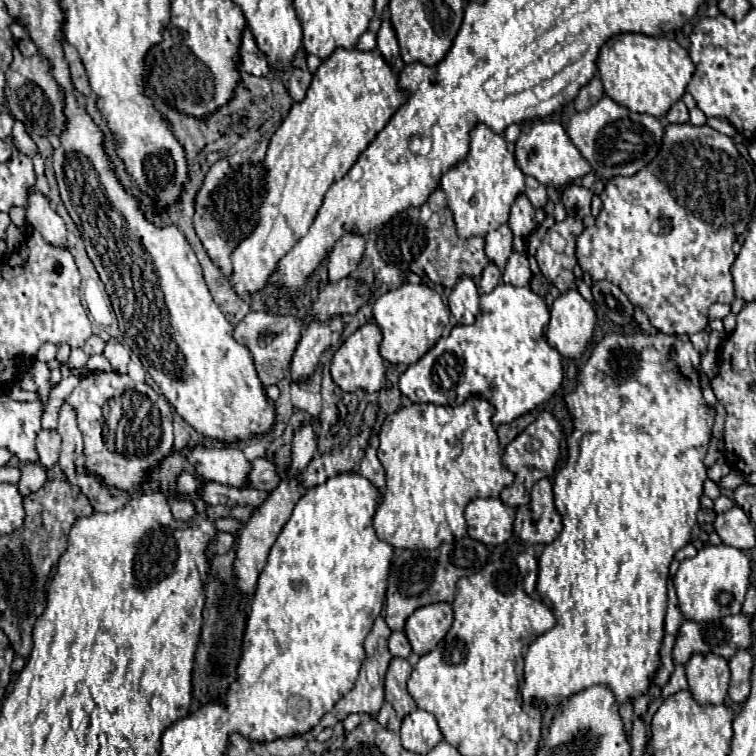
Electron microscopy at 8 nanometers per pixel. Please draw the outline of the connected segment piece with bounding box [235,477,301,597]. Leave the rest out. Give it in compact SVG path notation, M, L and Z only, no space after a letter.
M285 477L279 487L273 491L273 495L269 495L269 499L255 511L255 515L245 523L241 535L239 535L239 549L237 549L237 559L235 559L235 573L237 573L237 587L241 591L241 595L249 597L251 591L257 585L257 577L265 567L265 559L269 555L271 545L275 543L279 531L283 529L283 525L287 523L295 501L301 497L299 493L299 485L295 481L291 481L289 477Z

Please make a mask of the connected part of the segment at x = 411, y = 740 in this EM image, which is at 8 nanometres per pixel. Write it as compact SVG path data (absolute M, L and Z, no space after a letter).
M415 709L405 715L401 725L401 741L407 751L427 755L443 739L437 719L425 709Z

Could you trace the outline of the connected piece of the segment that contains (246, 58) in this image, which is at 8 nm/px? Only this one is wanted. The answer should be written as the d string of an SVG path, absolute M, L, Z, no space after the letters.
M245 27L243 35L241 35L241 45L239 45L239 71L263 77L269 73L269 65L265 55L257 49L255 39L251 35L251 31Z

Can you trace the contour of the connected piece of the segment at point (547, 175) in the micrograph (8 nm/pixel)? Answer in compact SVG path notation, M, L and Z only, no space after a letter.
M531 119L521 125L521 135L515 143L515 161L525 175L531 175L539 183L553 187L563 187L593 171L589 161L571 143L563 125L551 119Z

